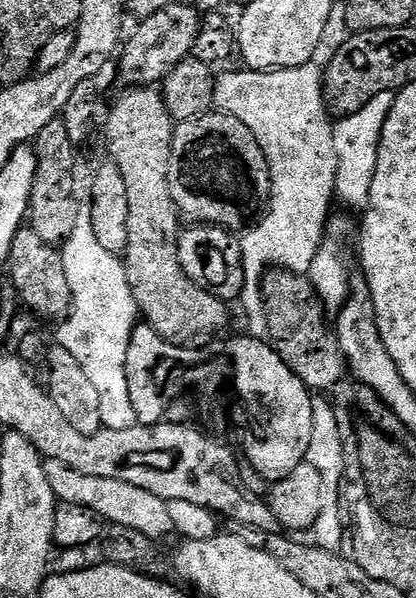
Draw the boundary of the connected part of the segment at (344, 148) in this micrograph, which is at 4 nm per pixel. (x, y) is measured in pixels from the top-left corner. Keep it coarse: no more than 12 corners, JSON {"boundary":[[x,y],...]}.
{"boundary":[[378,93],[335,120],[336,193],[352,211],[370,201],[386,117]]}

